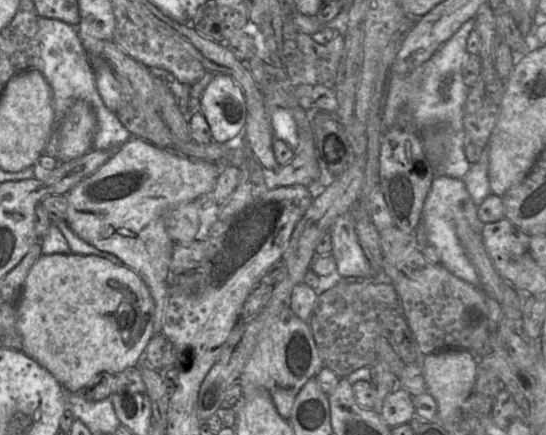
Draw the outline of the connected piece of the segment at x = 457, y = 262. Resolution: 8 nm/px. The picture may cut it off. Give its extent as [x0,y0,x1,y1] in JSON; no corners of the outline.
[421,176,484,289]

